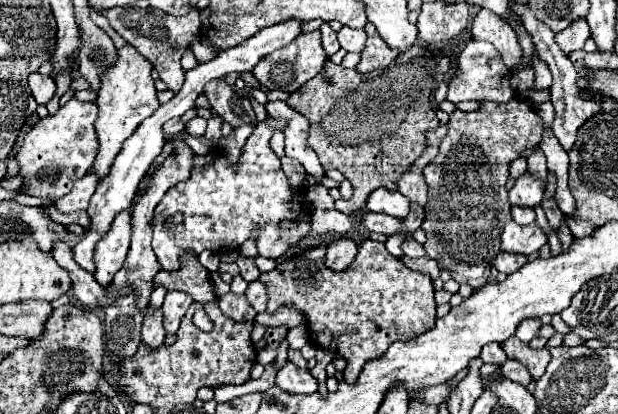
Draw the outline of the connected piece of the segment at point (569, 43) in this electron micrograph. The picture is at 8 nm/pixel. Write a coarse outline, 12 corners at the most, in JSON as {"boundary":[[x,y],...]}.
{"boundary":[[577,19],[555,35],[563,53],[583,49],[589,25]]}

